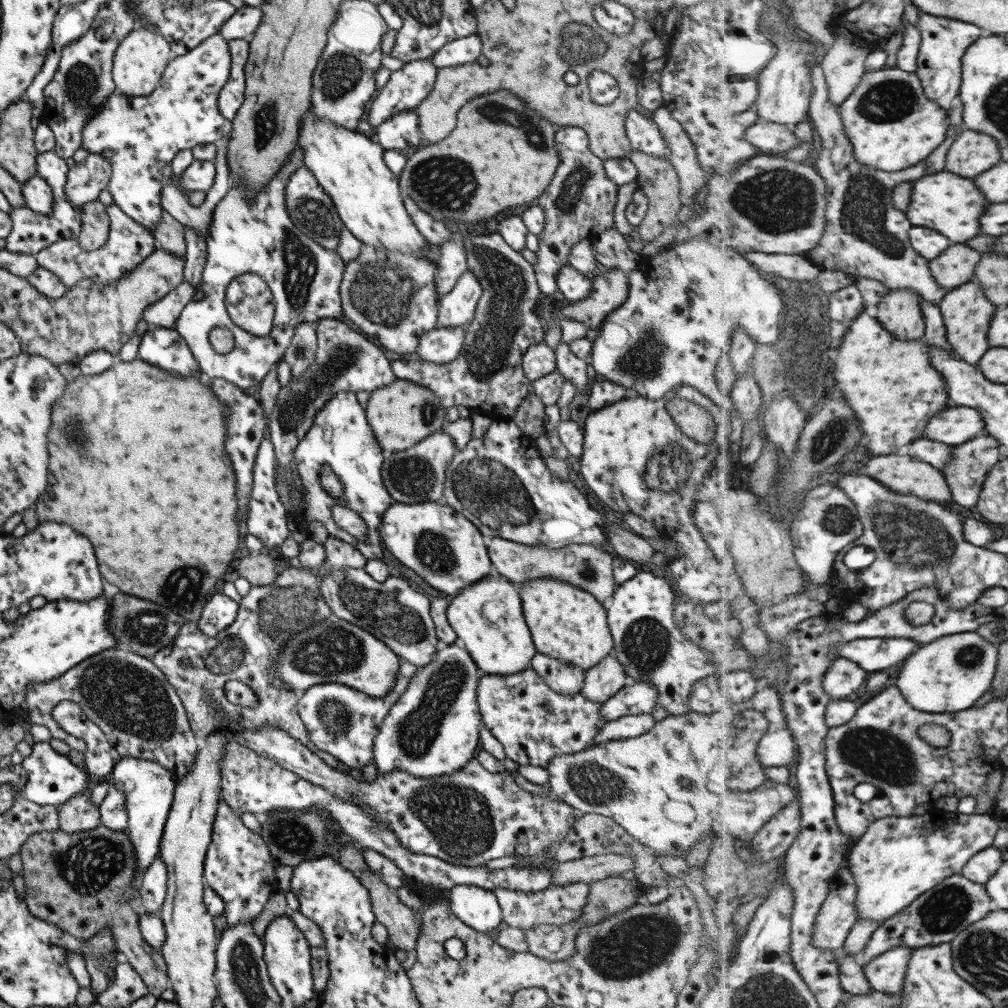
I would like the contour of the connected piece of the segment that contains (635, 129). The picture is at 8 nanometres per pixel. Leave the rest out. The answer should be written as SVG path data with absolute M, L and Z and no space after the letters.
M632 109L626 114L624 131L633 150L659 156L659 158L668 158L669 149L663 143L661 133L651 118Z

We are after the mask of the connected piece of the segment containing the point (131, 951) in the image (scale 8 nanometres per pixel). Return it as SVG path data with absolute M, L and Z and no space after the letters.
M100 824L73 834L59 828L31 834L18 851L24 903L35 918L57 925L80 940L88 939L99 929L107 927L121 960L139 974L148 993L157 999L163 990L169 988L166 964L161 953L143 940L137 913L123 896L125 889L131 887L129 883L137 861L126 832L115 832Z

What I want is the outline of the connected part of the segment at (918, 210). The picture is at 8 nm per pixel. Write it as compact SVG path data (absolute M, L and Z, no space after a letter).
M945 170L931 175L925 175L914 183L911 205L907 216L915 227L931 228L943 232L944 236L954 243L967 243L981 232L979 216L985 208L985 194L975 186L975 179L959 176Z

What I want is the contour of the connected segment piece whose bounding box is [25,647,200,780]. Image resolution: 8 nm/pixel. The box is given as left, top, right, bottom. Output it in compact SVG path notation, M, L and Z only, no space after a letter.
M124 647L97 651L95 655L82 660L49 682L27 684L25 698L27 716L31 719L31 723L45 726L49 730L51 738L63 741L70 750L83 752L86 747L83 740L65 733L59 728L58 723L51 719L53 705L62 701L70 701L79 705L79 709L85 714L85 717L101 730L116 758L129 756L141 761L155 762L168 770L175 780L180 780L190 770L192 760L195 759L200 745L198 739L191 733L184 706L173 686L167 682L163 672L153 664L153 661Z

